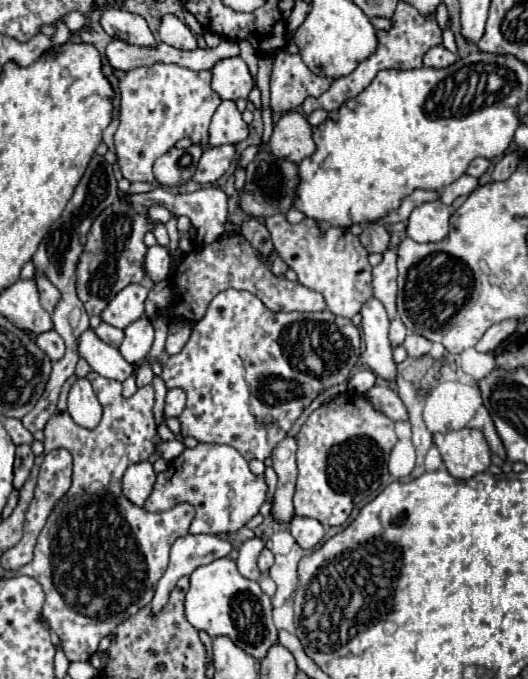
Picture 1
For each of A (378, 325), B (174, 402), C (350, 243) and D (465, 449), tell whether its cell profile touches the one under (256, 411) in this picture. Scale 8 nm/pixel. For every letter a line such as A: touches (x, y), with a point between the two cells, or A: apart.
A: touches (362, 345)
B: touches (186, 397)
C: touches (338, 314)
D: apart

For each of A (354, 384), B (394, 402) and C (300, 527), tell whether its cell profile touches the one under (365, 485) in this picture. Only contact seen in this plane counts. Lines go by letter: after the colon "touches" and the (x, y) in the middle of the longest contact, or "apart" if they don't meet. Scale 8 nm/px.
A: touches (355, 392)
B: touches (378, 410)
C: touches (310, 517)

